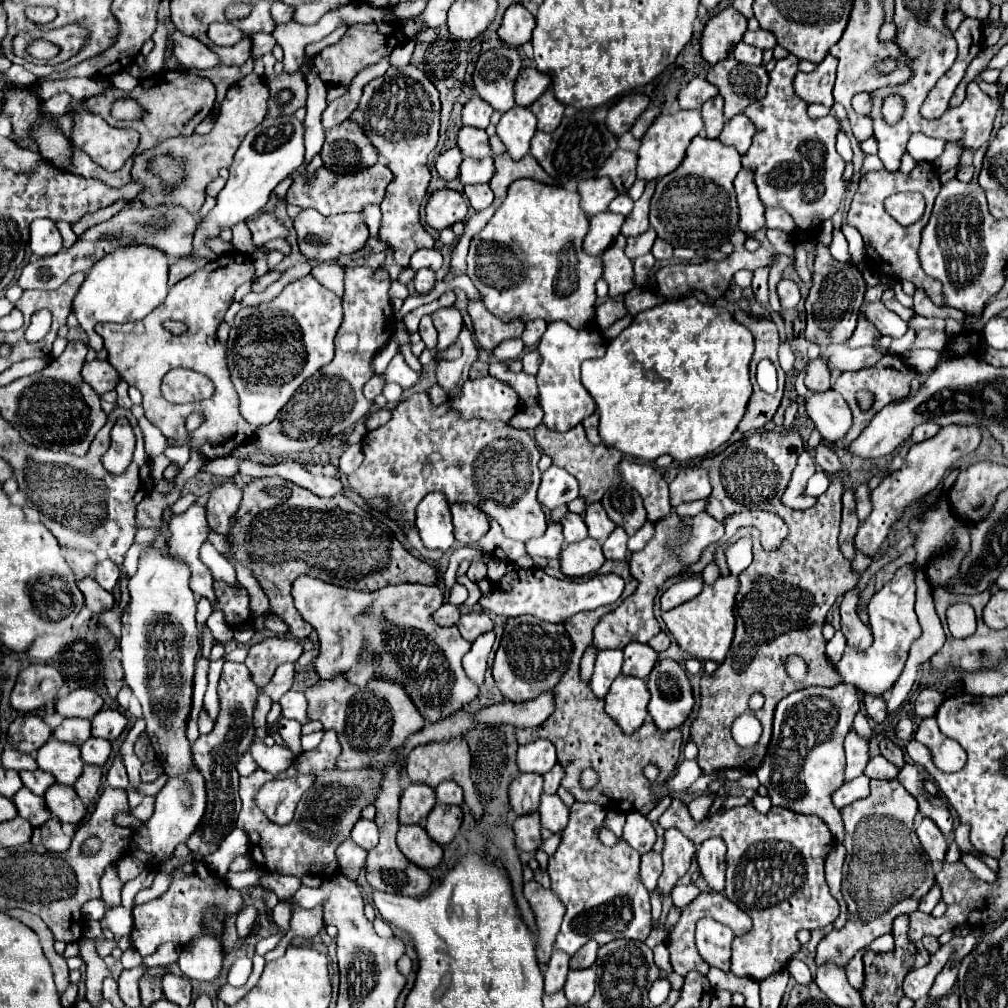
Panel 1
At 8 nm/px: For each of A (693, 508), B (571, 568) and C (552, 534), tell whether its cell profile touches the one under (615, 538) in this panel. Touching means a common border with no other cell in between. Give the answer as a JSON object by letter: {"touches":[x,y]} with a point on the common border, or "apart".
{"A":"apart","B":{"touches":[602,551]},"C":"apart"}

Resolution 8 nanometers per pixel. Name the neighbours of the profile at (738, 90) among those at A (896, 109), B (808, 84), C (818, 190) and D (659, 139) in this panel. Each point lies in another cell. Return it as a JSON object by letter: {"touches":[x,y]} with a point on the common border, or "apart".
{"A":"apart","B":"apart","C":{"touches":[763,96]},"D":"apart"}

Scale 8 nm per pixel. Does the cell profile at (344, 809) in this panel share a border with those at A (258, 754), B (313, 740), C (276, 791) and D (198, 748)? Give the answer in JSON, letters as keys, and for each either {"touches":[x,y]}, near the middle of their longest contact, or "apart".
{"A":{"touches":[267,772]},"B":{"touches":[317,746]},"C":{"touches":[297,804]},"D":{"touches":[240,800]}}

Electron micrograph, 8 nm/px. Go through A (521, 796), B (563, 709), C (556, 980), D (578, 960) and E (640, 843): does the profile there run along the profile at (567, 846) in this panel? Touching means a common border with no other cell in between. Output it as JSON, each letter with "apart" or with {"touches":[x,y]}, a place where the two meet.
{"A":"apart","B":{"touches":[593,802]},"C":{"touches":[563,951]},"D":{"touches":[585,944]},"E":{"touches":[631,846]}}

